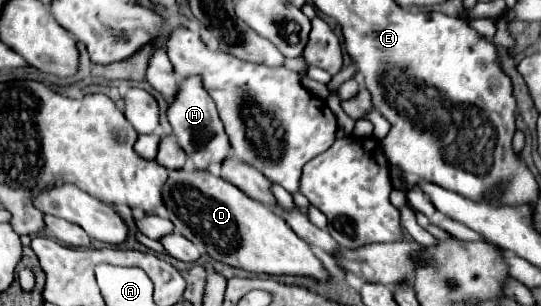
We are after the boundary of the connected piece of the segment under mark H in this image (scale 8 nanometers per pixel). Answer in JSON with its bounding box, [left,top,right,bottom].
[167,75,229,169]

